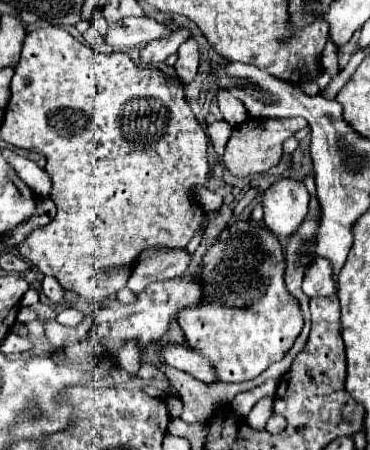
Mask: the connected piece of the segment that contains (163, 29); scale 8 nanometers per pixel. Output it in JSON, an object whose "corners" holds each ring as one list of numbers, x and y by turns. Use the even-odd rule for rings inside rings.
{"corners":[[126,18,120,24,108,26,106,44,120,48,120,46,136,46,136,44,148,44,152,40,162,40,170,36,170,28,166,24,160,24,152,18]]}

